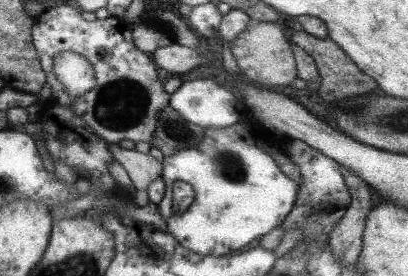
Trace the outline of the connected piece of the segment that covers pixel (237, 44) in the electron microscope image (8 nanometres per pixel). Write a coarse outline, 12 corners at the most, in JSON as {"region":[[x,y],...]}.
{"region":[[251,21],[225,43],[256,86],[297,78],[291,45],[275,22]]}

